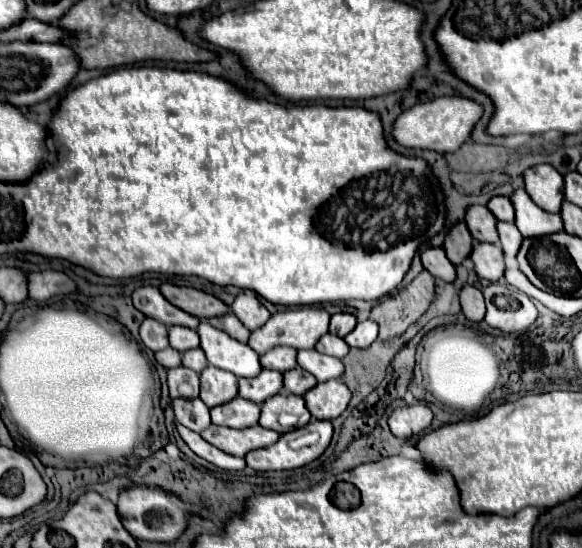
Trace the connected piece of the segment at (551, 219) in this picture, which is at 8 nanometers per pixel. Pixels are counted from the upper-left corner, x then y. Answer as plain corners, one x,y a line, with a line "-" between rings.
523,187
517,189
509,199
515,207
515,225
523,237
541,237
563,231
561,217
537,207

